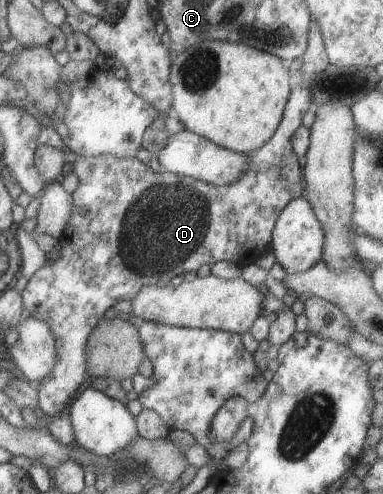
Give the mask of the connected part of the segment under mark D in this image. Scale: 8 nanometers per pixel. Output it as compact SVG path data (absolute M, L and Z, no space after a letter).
M318 22L309 23L302 65L292 75L292 88L283 116L271 138L262 147L247 154L247 170L234 183L215 186L206 182L161 171L154 172L138 158L115 158L112 154L78 156L72 165L77 186L71 193L73 208L57 242L58 256L46 262L29 277L20 292L23 309L43 322L55 340L56 364L49 375L38 385L37 412L42 421L61 415L76 394L89 380L85 367L85 346L90 331L103 317L104 312L121 300L134 300L144 286L166 286L174 276L196 271L204 263L225 262L239 267L253 264L270 249L270 240L278 214L286 204L303 195L303 175L298 166L297 155L290 143L292 134L300 127L300 119L306 111L315 112L317 105L310 99L307 85L313 73L326 64L326 50Z

